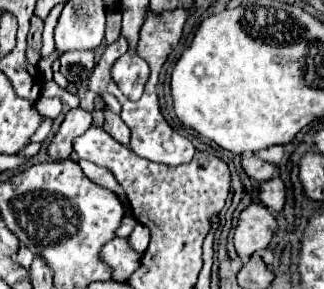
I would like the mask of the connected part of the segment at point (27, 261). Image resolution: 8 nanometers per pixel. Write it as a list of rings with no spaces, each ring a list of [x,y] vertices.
[[[20,245],[16,253],[16,261],[18,261],[22,267],[29,270],[33,262],[33,258],[34,254],[27,247]]]

